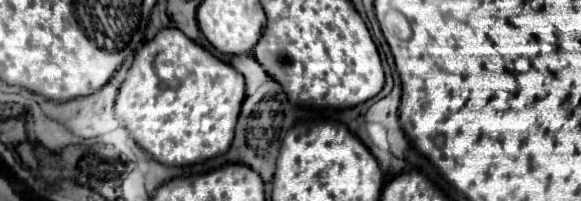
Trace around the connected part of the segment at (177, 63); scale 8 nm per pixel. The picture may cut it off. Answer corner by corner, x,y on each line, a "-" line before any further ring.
161,29
145,43
133,59
131,69
115,101
115,117
131,133
135,143
163,165
193,165
227,153
235,123
245,97
245,81
239,71
225,65
203,47
185,37
179,29

